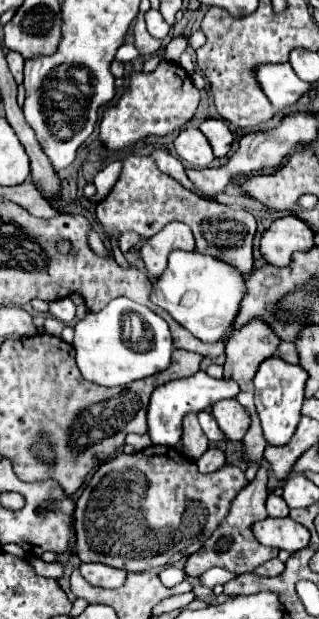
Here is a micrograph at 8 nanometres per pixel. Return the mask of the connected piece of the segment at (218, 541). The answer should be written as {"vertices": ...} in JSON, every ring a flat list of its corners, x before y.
{"vertices":[[260,466,258,472,256,472,256,478,246,488,242,488,238,492,238,496,232,500,228,518,214,530,214,534,204,542,204,546,198,552,194,552,192,556,188,556,186,566,184,566,186,576,200,576,202,572,206,572,212,566,220,566,220,568,230,570,234,574,254,572,256,566,260,566,262,562,278,556,278,548,262,546,258,540,254,540,254,534,250,530,252,528,252,522,264,520,268,516,266,514,266,508,264,508,266,494,268,494,266,482,268,482,268,470,264,466]]}

